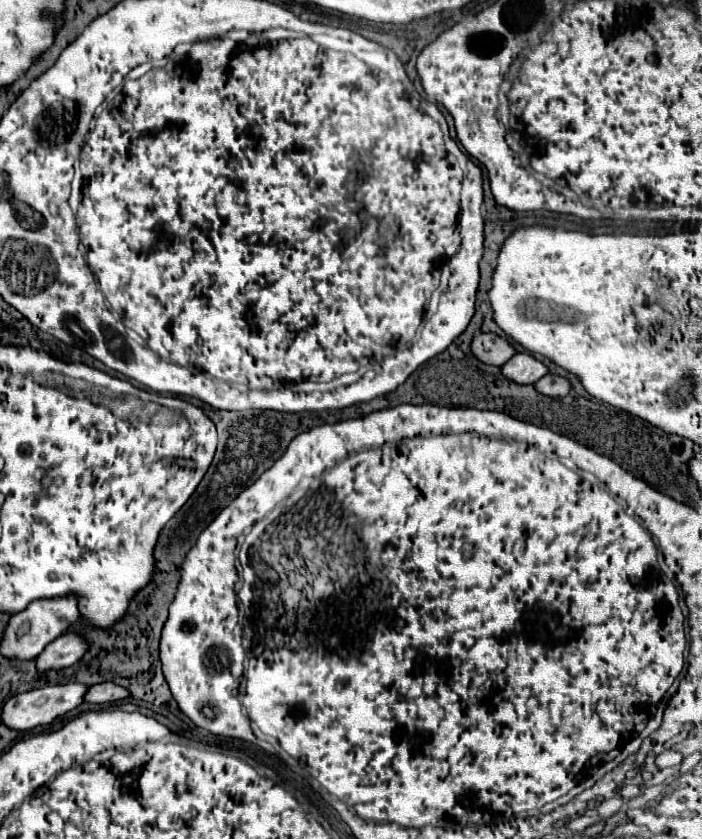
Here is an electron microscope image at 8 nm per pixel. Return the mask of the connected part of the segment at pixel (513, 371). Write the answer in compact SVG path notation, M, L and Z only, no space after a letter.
M517 352L513 360L507 360L507 364L501 366L501 372L507 380L513 380L517 384L533 384L547 374L547 368L529 352Z

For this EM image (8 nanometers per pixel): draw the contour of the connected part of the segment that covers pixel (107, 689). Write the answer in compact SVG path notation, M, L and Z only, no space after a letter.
M101 682L95 686L89 686L85 702L95 702L95 704L103 704L103 702L117 702L121 698L127 698L129 692L113 682Z

